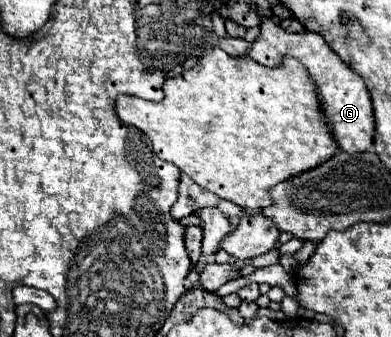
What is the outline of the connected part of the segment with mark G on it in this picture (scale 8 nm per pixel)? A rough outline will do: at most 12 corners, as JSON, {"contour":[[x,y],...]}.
{"contour":[[271,19],[249,57],[311,73],[335,141],[373,149],[375,117],[363,79],[317,33],[287,33]]}

